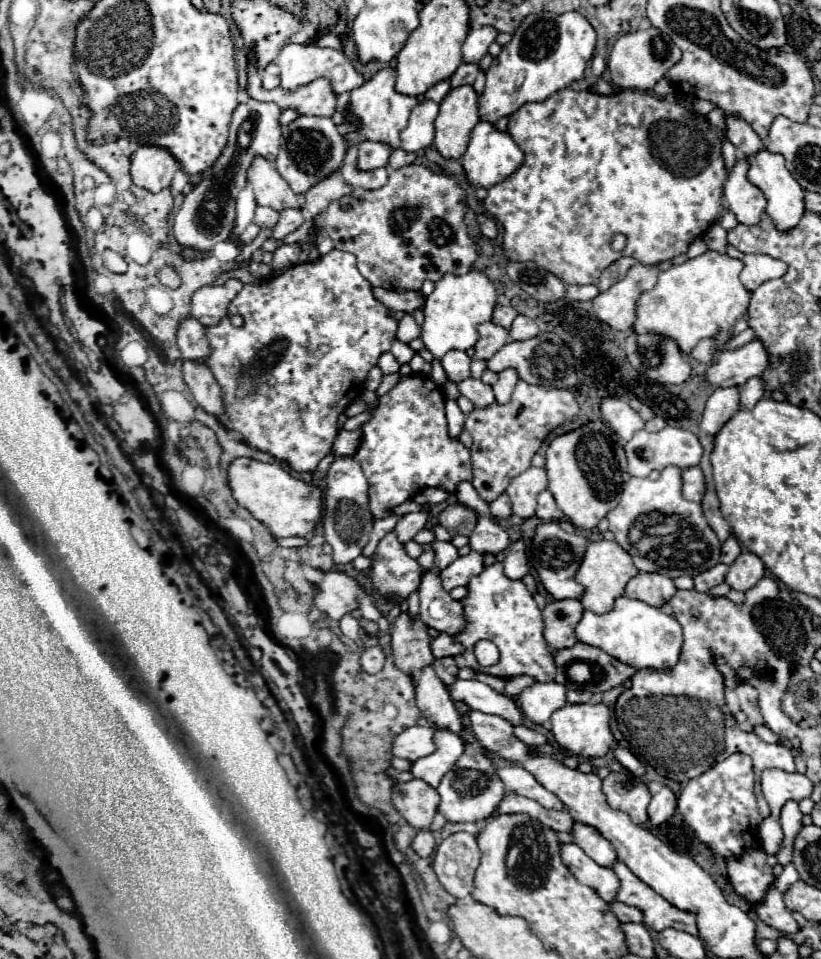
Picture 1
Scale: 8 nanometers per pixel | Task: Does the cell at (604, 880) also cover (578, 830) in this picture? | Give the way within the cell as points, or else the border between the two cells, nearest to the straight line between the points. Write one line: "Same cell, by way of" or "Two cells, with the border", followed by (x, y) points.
Two cells, with the border (574, 841), (597, 864), (612, 868)

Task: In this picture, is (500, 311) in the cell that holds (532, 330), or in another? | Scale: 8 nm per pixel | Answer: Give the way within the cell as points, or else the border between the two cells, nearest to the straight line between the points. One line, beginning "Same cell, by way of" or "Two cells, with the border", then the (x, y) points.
Two cells, with the border (509, 331), (511, 329), (513, 320), (515, 320), (515, 318), (518, 316), (518, 313)

